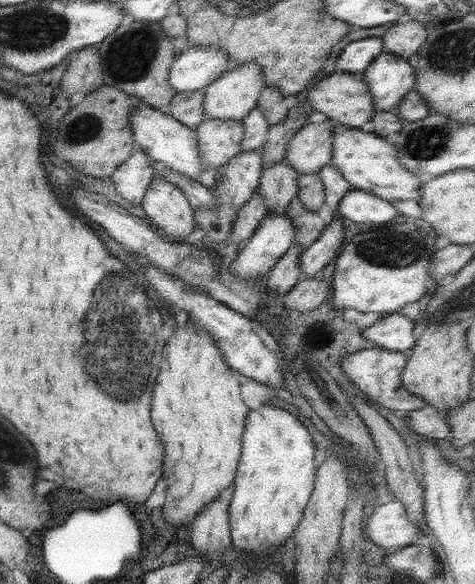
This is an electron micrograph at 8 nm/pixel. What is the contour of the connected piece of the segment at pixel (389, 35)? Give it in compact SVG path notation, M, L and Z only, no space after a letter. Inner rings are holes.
M394 22L393 26L384 32L384 36L380 37L382 52L407 59L422 46L426 36L427 30L420 22Z

